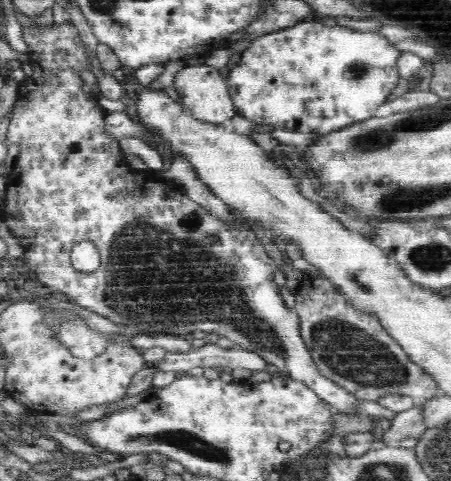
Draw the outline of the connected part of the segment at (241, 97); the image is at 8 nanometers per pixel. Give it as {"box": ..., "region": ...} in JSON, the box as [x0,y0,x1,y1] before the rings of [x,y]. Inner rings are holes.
{"box":[226,20,402,138],"region":[[[304,20],[290,28],[276,30],[252,39],[247,49],[242,52],[238,65],[228,73],[226,78],[228,93],[231,94],[232,103],[234,103],[237,112],[240,112],[246,119],[264,126],[273,124],[276,127],[288,127],[288,129],[302,131],[302,133],[310,133],[312,137],[318,138],[318,136],[327,135],[328,133],[355,125],[358,121],[368,120],[370,117],[375,116],[378,107],[387,102],[386,98],[398,84],[400,76],[397,65],[400,54],[402,52],[398,48],[395,48],[386,37],[377,32],[360,32],[338,25],[328,27],[320,23],[320,21]]]}

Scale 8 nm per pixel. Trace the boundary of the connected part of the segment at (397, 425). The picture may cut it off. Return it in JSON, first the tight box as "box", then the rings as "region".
{"box":[373,405,425,447],"region":[[[415,405],[414,408],[396,413],[392,426],[384,432],[383,441],[375,441],[373,447],[384,445],[398,445],[402,440],[412,437],[420,438],[425,433],[423,406]]]}

